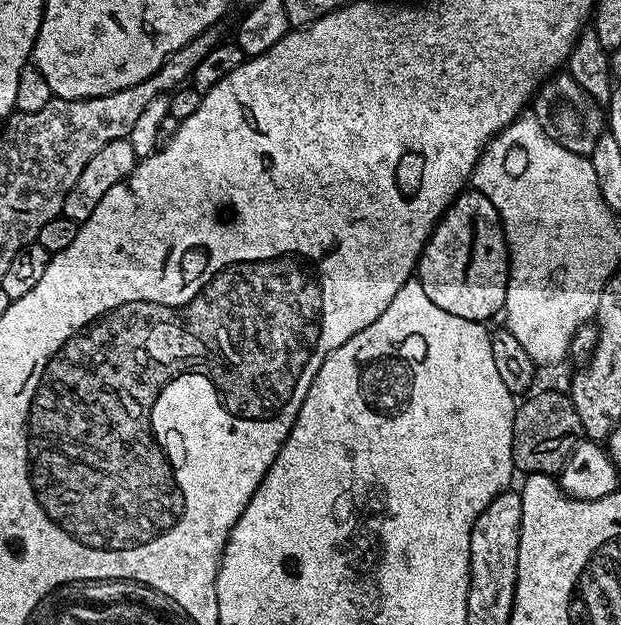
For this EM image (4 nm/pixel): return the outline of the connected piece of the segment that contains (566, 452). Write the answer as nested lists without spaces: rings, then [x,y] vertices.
[[[565,390],[537,391],[527,394],[517,404],[512,429],[512,457],[515,468],[526,475],[557,476],[576,445],[583,442],[580,417]]]

